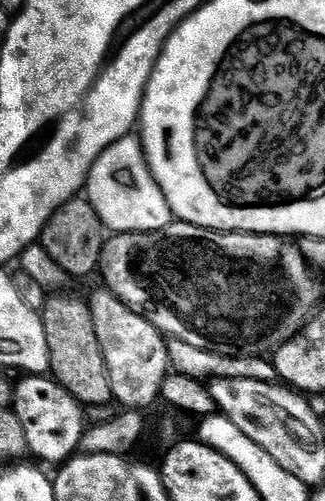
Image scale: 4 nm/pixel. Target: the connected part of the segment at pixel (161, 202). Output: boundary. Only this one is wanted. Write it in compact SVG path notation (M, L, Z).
M129 134L115 140L102 155L92 163L88 171L86 199L98 214L105 229L117 232L153 232L173 223L172 207L164 197L160 183L148 166L143 143Z

